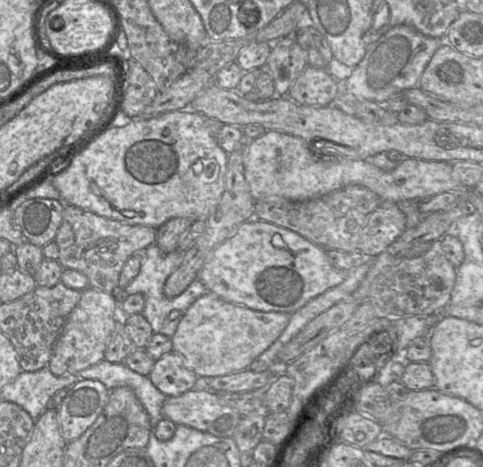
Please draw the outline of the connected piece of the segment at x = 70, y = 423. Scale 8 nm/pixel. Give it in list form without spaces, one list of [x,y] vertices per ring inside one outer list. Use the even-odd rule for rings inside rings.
[[[80,379],[70,388],[56,408],[60,432],[67,442],[80,437],[95,422],[108,402],[109,393],[110,390],[102,382],[92,379]]]

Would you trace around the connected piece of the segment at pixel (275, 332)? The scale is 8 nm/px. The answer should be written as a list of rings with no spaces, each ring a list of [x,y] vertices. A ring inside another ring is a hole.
[[[212,292],[196,299],[183,314],[175,334],[171,337],[173,351],[179,354],[197,376],[213,378],[226,376],[245,369],[265,352],[288,325],[290,314],[263,312],[228,302]]]

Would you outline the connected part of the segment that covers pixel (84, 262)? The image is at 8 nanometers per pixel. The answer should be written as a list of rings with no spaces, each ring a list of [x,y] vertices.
[[[65,205],[63,220],[54,241],[59,248],[58,262],[63,269],[74,269],[87,276],[89,286],[117,296],[121,270],[135,252],[155,243],[157,229],[130,225],[82,208]]]

